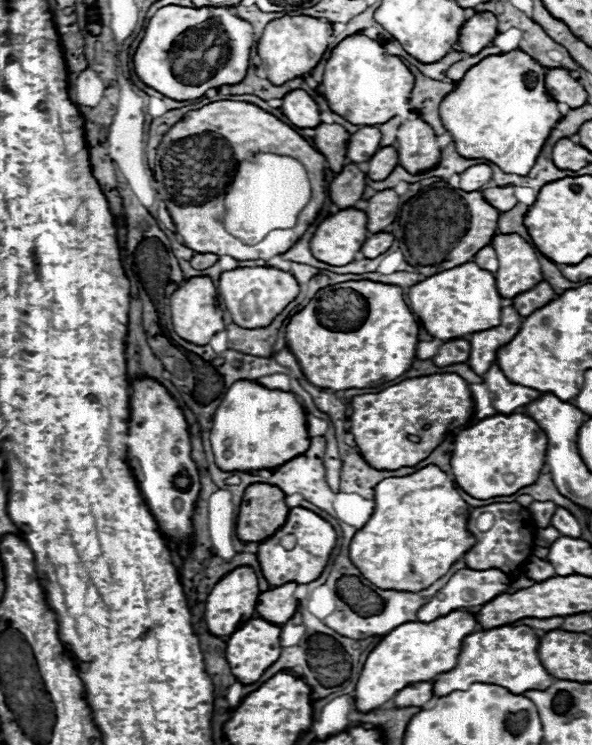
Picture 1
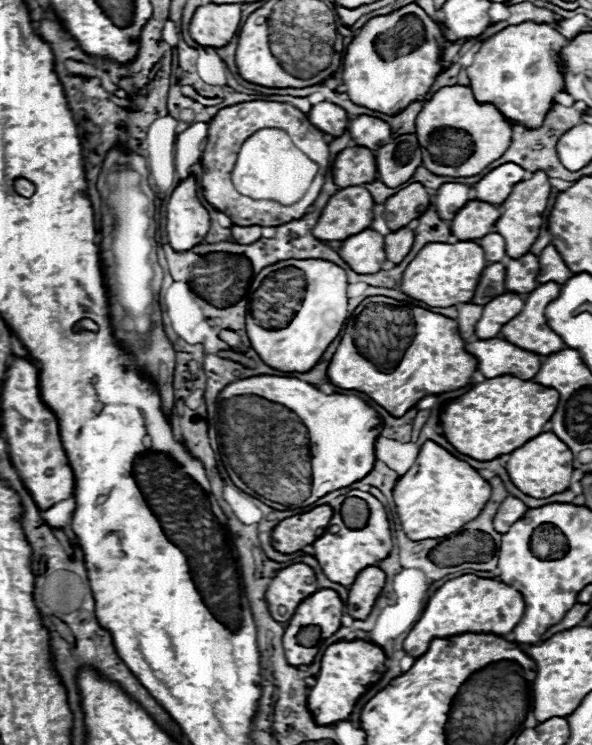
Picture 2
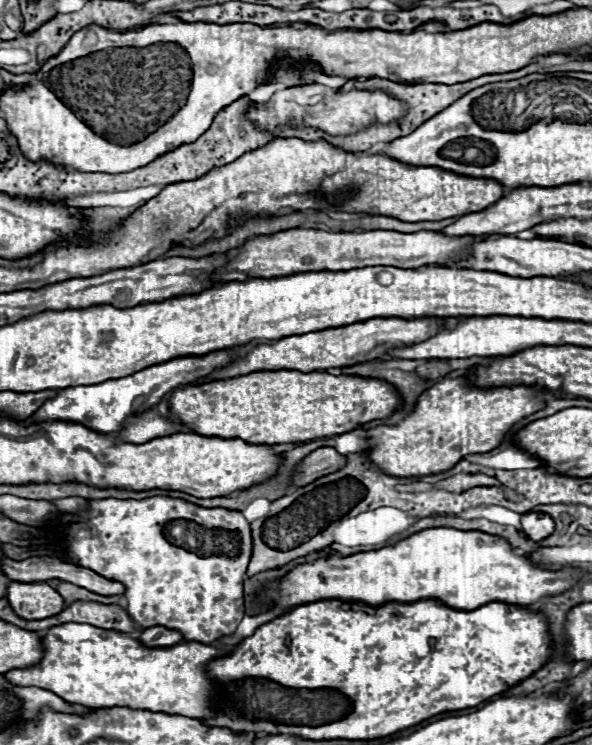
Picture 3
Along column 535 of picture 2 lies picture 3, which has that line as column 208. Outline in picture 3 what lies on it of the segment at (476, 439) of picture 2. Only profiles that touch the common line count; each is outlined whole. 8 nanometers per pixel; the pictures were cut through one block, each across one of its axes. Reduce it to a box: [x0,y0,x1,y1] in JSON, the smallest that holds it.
[168,370,400,444]

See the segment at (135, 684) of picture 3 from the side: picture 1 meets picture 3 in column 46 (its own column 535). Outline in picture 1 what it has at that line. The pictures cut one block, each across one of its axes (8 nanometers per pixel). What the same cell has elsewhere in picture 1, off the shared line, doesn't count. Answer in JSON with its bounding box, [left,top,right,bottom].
[434,626,556,694]

